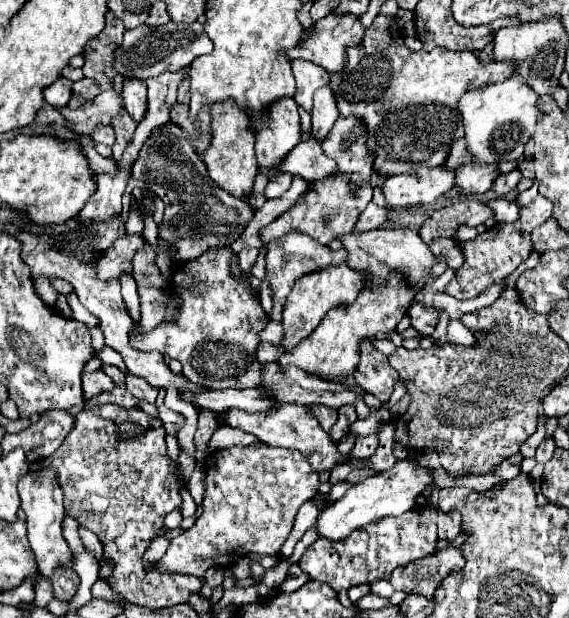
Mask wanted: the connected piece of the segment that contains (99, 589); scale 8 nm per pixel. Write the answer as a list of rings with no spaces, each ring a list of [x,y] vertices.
[[[95,581],[95,585],[93,585],[93,597],[107,597],[109,601],[123,601],[123,597],[119,597],[105,581]]]

